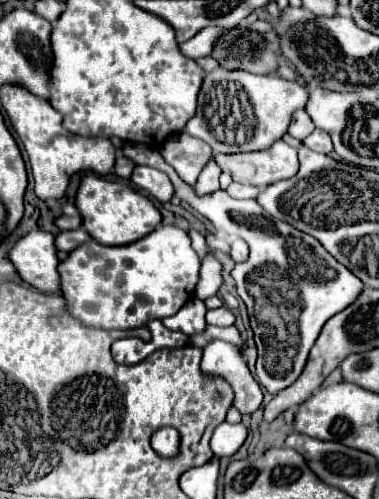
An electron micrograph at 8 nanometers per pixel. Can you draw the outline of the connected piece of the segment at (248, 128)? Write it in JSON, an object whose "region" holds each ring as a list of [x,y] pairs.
{"region":[[[215,68],[209,72],[203,80],[201,92],[199,92],[199,106],[195,118],[191,118],[185,126],[185,130],[207,142],[215,154],[237,154],[237,152],[255,152],[255,150],[267,150],[267,146],[273,146],[273,142],[281,140],[291,122],[291,114],[299,108],[303,108],[307,102],[307,90],[303,90],[299,84],[283,80],[279,76],[259,76],[259,74],[249,74],[241,70],[223,70]]]}

